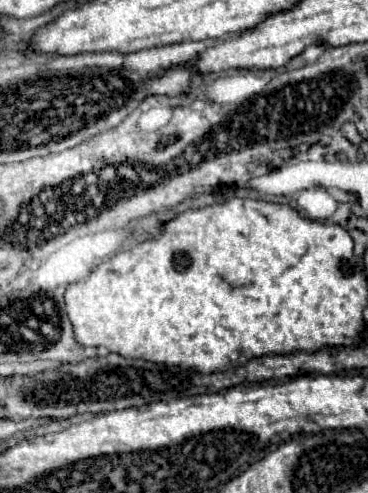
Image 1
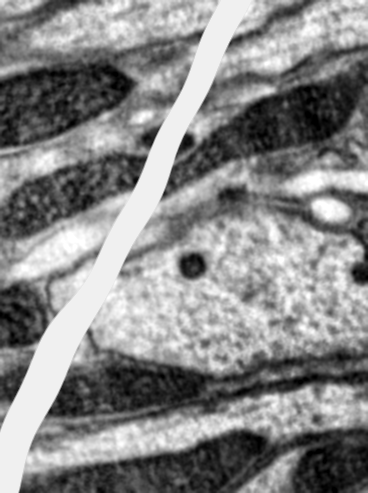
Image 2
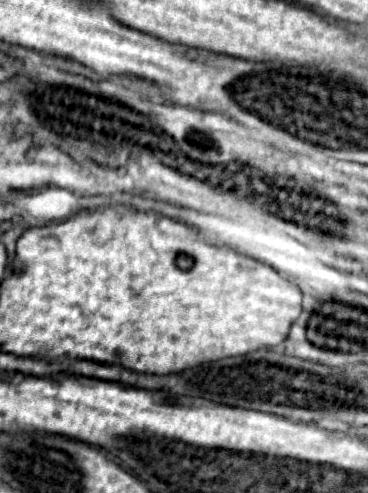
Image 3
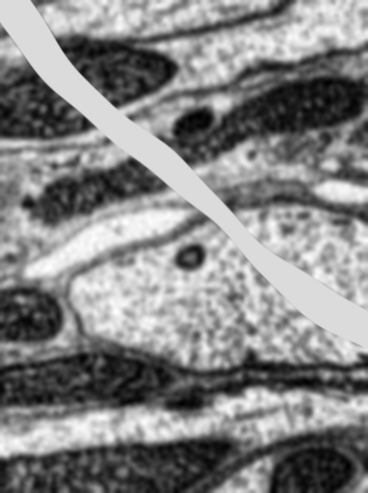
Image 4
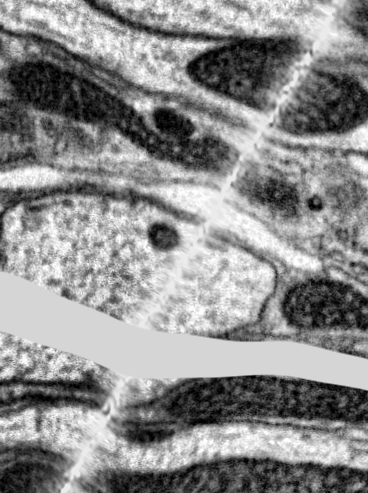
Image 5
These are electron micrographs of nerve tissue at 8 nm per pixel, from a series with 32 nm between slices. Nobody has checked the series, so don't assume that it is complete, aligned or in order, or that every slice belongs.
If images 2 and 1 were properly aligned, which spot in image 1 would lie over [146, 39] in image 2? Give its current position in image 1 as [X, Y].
[154, 42]

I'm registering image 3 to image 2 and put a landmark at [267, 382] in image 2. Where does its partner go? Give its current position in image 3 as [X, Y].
[111, 377]

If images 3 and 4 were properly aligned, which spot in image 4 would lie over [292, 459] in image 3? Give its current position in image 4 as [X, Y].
[60, 455]

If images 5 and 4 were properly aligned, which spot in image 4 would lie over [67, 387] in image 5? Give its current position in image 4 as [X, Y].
[274, 370]

